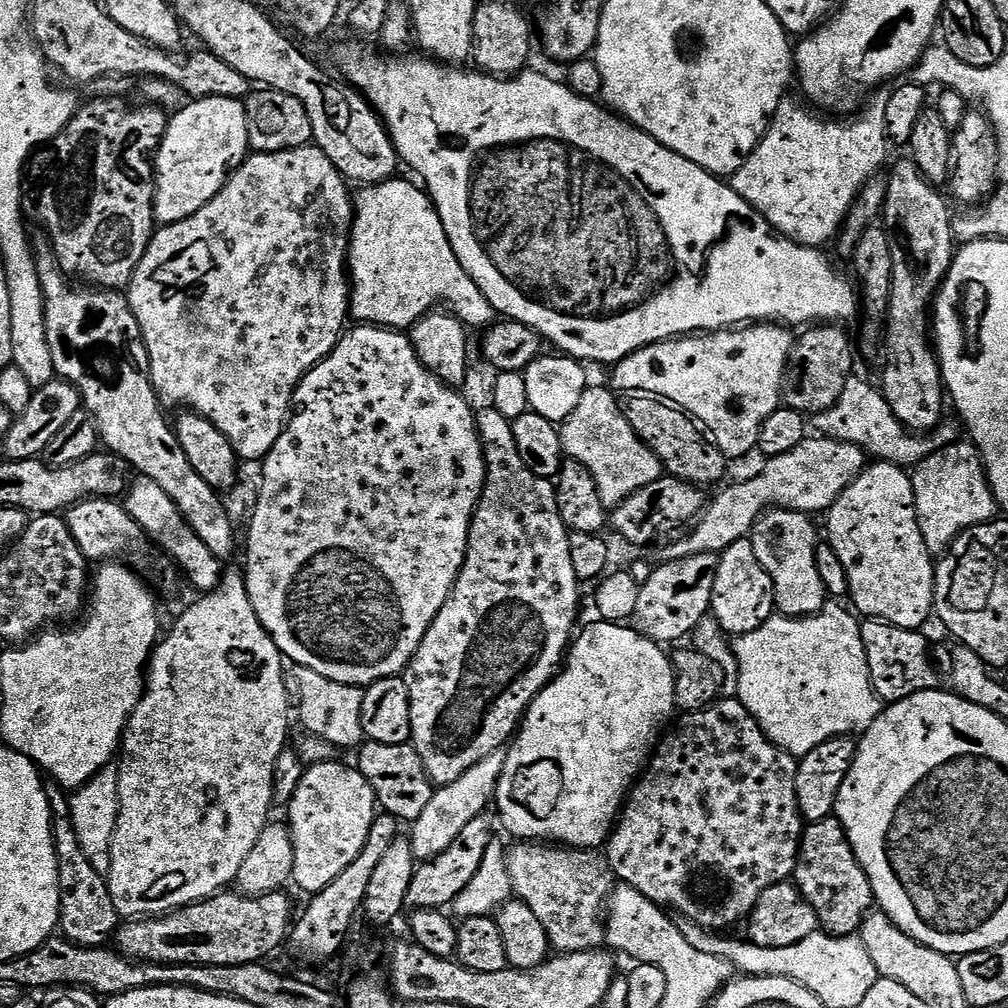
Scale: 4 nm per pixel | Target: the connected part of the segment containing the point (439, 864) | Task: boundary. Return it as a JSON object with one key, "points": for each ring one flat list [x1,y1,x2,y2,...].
{"points":[[487,815,474,818,454,842,442,854,438,854,432,860,425,860,417,863,414,878,410,878,410,890,408,891,407,907,412,910,421,908,435,908,444,910,455,905,458,894,470,886,474,874,478,874,478,866,482,866,482,858,486,858,486,850,494,842,492,836,492,824,488,821]]}

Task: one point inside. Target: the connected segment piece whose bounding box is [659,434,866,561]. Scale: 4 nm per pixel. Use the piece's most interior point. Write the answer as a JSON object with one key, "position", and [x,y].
{"position":[808,479]}

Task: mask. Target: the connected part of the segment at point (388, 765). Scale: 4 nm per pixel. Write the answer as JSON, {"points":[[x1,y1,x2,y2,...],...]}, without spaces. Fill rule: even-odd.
{"points":[[368,742,359,749,358,755,359,770,366,782,370,782,377,805,387,815,395,816,400,822,411,822,418,818,418,814,422,814,422,810,426,810,426,802,430,802,434,785,411,743,386,746]]}

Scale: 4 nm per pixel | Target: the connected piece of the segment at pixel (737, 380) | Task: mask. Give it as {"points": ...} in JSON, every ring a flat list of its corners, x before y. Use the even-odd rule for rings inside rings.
{"points":[[753,322,747,326,737,327,735,330,689,334,675,340,662,340,658,344,639,348,634,354,619,360,611,369,613,384,611,384,611,387,617,393,622,393,626,390,650,390,650,394,662,394,662,398,670,398,673,402,678,402,678,406,682,406,687,412,694,414,694,418,702,418,702,422,706,422,714,442,722,450,722,454,727,456,729,461,736,462,739,456,744,456,747,452,755,453,757,451,756,443,758,442,758,434,762,430,762,422,766,418,770,418,770,414,774,414,776,408,781,407,782,393,784,391,784,372,788,369,788,359,792,353,792,345,794,343,793,333,790,334,788,332,791,331,779,322]]}

